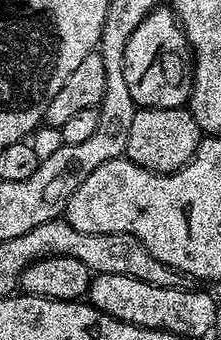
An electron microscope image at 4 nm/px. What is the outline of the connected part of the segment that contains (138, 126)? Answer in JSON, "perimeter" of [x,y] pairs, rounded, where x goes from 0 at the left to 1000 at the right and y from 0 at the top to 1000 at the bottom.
{"perimeter":[[[629,318],[579,359],[570,468],[679,506],[751,512],[833,494],[873,465],[910,391],[860,332],[828,318]]]}

